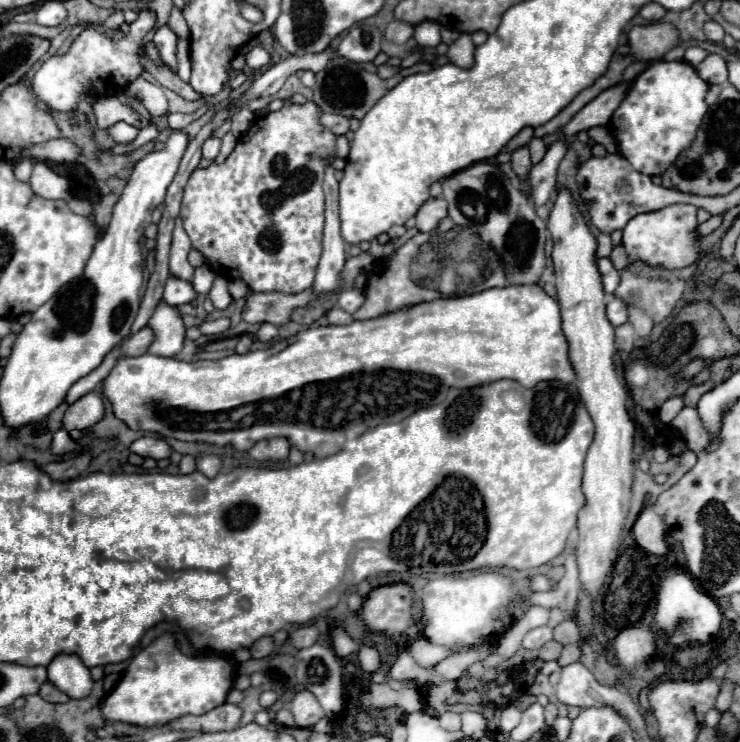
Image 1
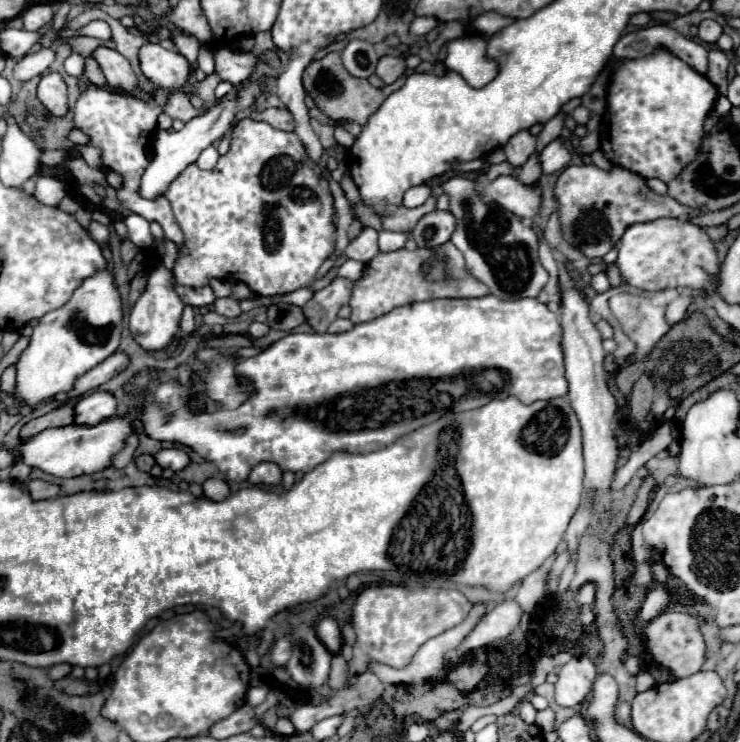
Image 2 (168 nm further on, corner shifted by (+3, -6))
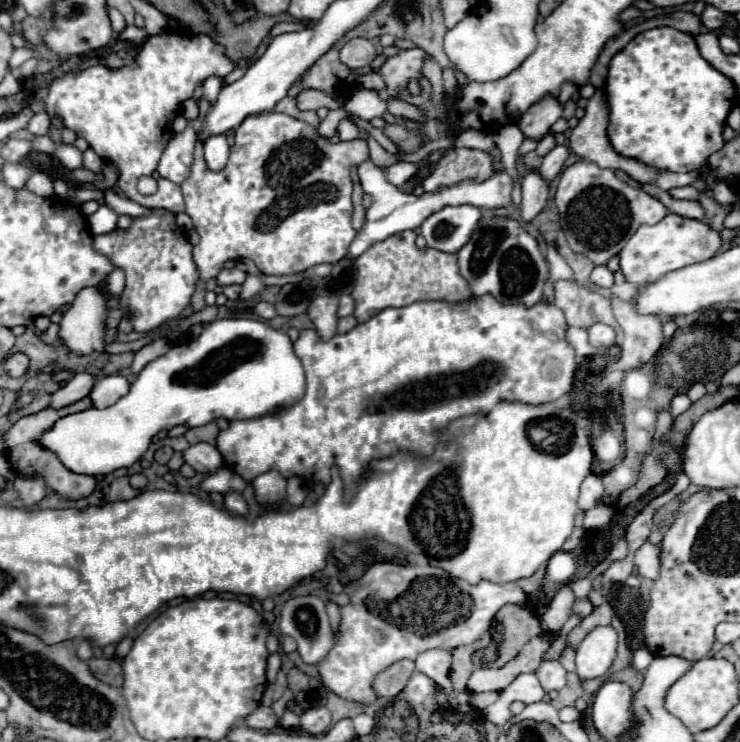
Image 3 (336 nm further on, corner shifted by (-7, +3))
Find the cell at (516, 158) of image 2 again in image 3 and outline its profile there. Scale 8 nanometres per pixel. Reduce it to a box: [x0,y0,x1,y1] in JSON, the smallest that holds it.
[517,97,563,139]

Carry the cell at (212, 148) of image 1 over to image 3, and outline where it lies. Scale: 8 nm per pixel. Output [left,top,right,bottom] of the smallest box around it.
[205,135,229,171]

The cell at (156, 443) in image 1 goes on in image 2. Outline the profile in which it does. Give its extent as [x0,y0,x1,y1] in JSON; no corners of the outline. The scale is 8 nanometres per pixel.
[155,448,191,472]

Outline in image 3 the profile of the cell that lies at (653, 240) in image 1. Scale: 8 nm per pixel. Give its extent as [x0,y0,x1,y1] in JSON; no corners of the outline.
[619,213,721,283]

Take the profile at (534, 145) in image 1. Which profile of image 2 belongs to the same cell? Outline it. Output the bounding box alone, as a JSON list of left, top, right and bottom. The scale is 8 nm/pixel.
[517,154,541,186]

